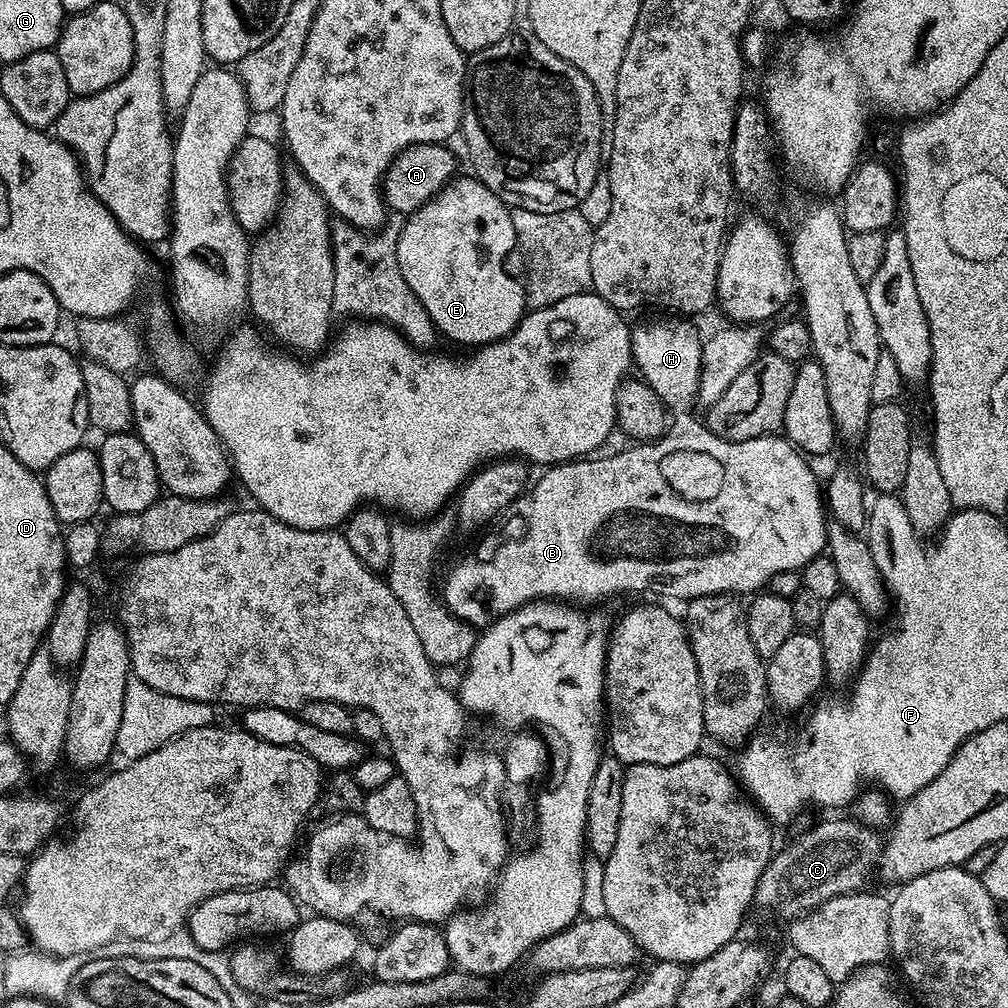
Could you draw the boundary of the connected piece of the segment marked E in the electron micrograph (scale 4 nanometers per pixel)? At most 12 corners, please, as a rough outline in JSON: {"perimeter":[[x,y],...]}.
{"perimeter":[[454,178],[405,219],[398,270],[441,337],[526,311],[509,205]]}

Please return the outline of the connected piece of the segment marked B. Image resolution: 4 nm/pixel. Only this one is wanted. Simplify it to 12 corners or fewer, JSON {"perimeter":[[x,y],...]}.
{"perimeter":[[706,423],[549,467],[449,570],[545,598],[756,594],[825,551],[783,435]]}

